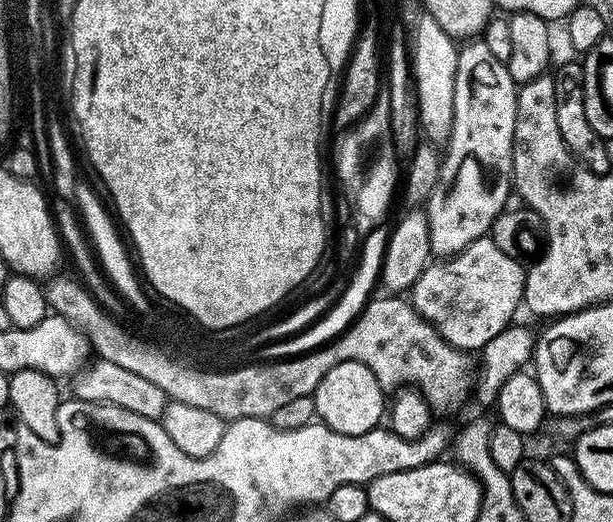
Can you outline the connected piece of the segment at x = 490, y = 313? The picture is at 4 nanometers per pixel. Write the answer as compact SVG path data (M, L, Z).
M491 235L478 238L470 242L470 246L463 248L456 256L441 259L439 263L429 263L428 268L414 282L410 289L410 303L430 326L438 330L438 334L450 346L461 348L462 351L472 354L487 346L492 338L506 330L517 319L516 311L521 311L524 299L525 265L517 257L505 254L498 250L492 241Z

